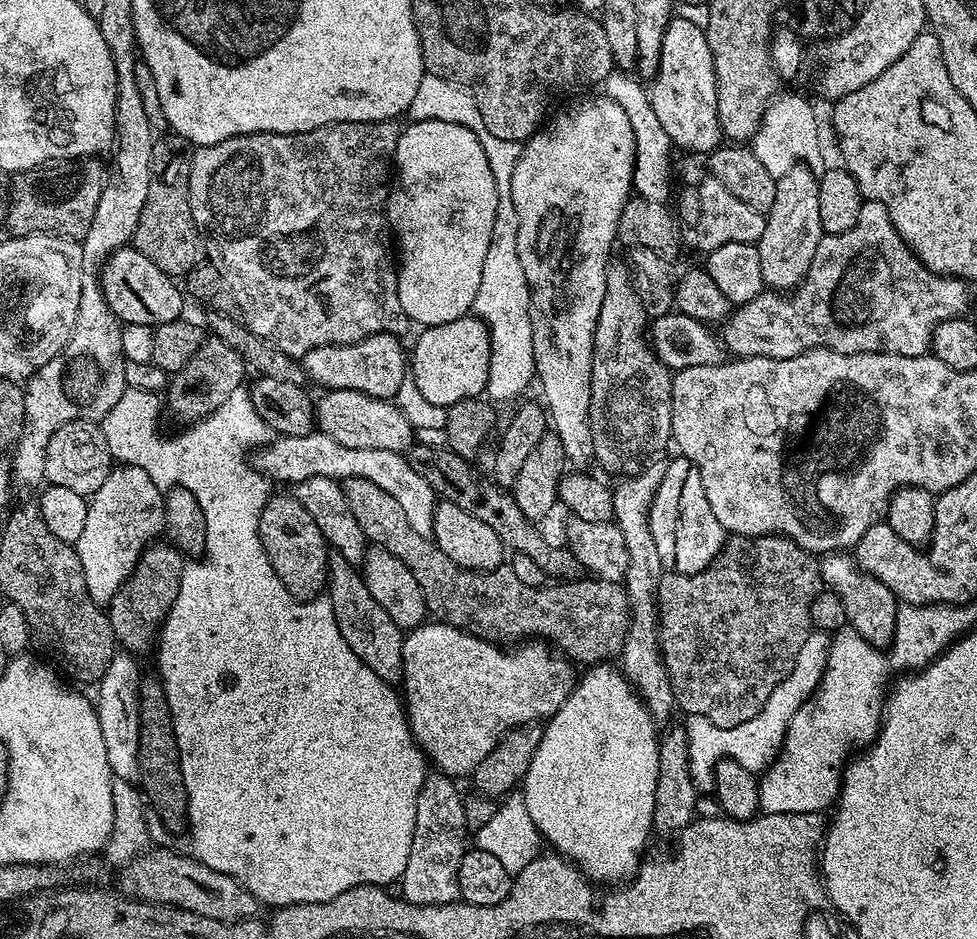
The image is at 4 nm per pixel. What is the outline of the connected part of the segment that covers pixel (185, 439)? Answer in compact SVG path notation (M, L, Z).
M125 387L122 398L114 402L114 410L105 414L102 427L113 461L133 464L146 470L146 474L150 474L152 481L161 490L185 488L198 502L204 519L204 560L196 561L194 558L184 565L178 597L172 603L160 631L162 650L160 672L158 671L174 722L174 734L180 751L180 773L188 795L186 824L189 829L192 827L191 855L210 866L210 870L230 874L230 878L246 886L246 890L250 890L250 894L254 894L261 905L272 904L273 909L284 908L287 904L330 902L330 898L338 898L338 894L363 884L395 885L404 875L406 858L410 858L410 842L414 842L416 807L426 775L426 760L420 751L420 745L412 738L406 708L397 689L382 682L382 678L378 678L378 674L374 674L374 670L370 670L370 666L366 666L366 662L362 662L362 658L358 658L358 654L354 654L354 650L346 646L346 638L342 638L342 630L338 630L338 622L334 618L332 603L326 598L295 601L280 582L262 546L258 522L270 495L270 480L253 465L252 469L244 455L248 448L259 450L265 444L272 443L272 428L262 422L262 414L258 414L258 410L254 408L251 391L241 387L234 390L234 394L230 394L230 398L222 402L222 406L218 406L218 410L185 427L188 428L185 432L180 432L177 436L159 436L156 433L156 399L158 396L155 392Z

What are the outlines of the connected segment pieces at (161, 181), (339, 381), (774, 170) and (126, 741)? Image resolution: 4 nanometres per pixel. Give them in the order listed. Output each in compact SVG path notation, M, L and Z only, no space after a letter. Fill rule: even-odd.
M175 134L160 137L152 146L150 190L146 194L146 206L142 206L142 218L138 218L131 243L139 252L146 254L154 266L173 278L183 278L190 269L206 260L206 244L192 217L188 197L194 148L186 138Z
M383 332L382 334L374 334L357 344L318 346L302 357L304 375L309 381L313 380L314 383L321 384L321 389L324 390L333 388L338 390L358 390L379 400L395 401L398 386L402 386L402 382L406 378L406 348L403 348L400 342L402 342L400 336L391 336Z
M777 95L768 103L758 130L752 135L750 147L758 162L770 170L774 177L780 177L796 165L819 161L818 135L820 126L814 118L813 101L804 96Z
M117 654L112 657L106 674L95 689L95 706L98 723L102 725L102 743L106 746L106 762L110 762L113 777L129 782L139 781L138 730L140 729L140 681L141 672L132 654Z

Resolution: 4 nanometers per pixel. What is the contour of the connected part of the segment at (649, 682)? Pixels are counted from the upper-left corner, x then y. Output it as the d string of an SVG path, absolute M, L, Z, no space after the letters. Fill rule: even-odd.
M652 458L641 472L620 480L611 489L613 496L613 519L626 538L626 550L630 554L628 569L622 581L628 594L628 633L624 639L624 650L618 660L629 684L636 689L647 706L653 720L663 722L677 711L674 690L670 686L668 671L664 665L664 654L660 646L660 606L656 603L656 591L666 568L666 560L660 557L660 544L652 533L652 503L660 488L662 478L670 471L670 464Z

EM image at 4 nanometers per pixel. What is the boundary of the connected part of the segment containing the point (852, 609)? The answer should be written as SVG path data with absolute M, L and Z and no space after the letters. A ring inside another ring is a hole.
M834 552L825 555L820 560L820 574L823 587L842 598L842 606L846 606L848 627L862 634L862 638L866 638L866 642L870 642L875 648L891 645L896 633L898 601L895 594L886 586L882 586L878 578L861 572L855 555L852 554Z

